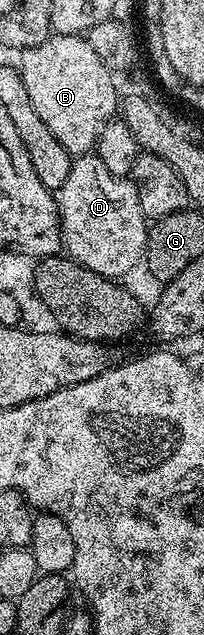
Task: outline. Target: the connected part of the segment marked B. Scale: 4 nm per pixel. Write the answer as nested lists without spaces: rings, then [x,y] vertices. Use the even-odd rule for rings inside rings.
[[[48,36],[45,42],[41,42],[32,48],[22,49],[23,64],[18,65],[21,78],[25,82],[25,91],[29,94],[29,102],[33,102],[33,110],[41,117],[41,122],[49,126],[49,134],[65,146],[72,157],[82,156],[94,149],[95,143],[99,140],[99,131],[104,124],[112,119],[117,112],[117,96],[115,100],[115,84],[113,74],[97,58],[93,46],[83,36]]]

